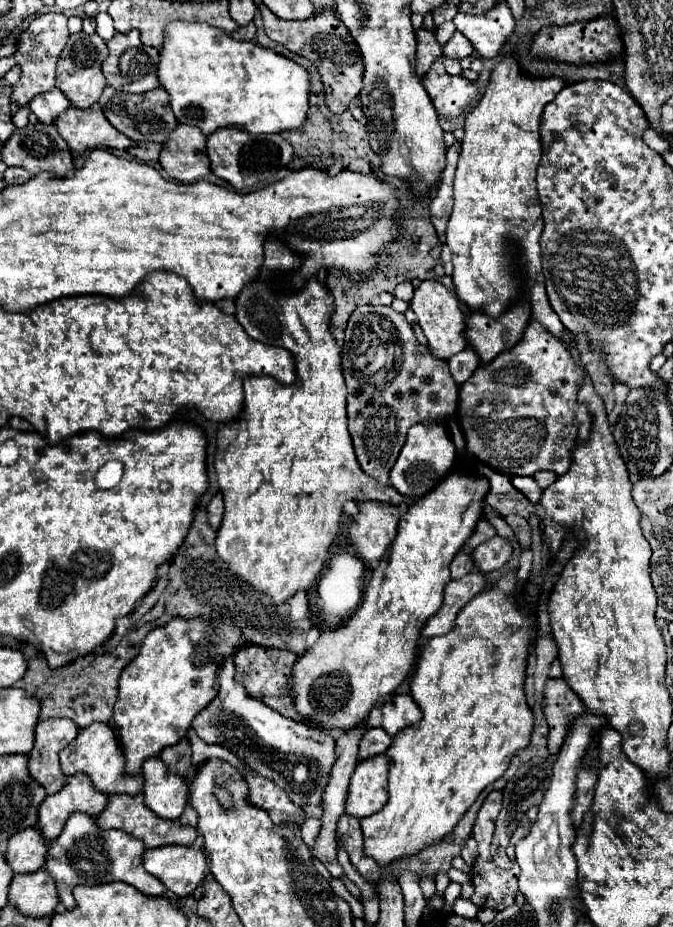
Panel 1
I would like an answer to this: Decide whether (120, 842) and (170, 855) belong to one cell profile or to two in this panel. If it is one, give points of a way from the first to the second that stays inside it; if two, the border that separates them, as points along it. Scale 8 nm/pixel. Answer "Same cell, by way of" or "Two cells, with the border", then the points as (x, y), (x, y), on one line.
Two cells, with the border (146, 849), (143, 856), (145, 870), (155, 876), (155, 878), (158, 878), (166, 890)

